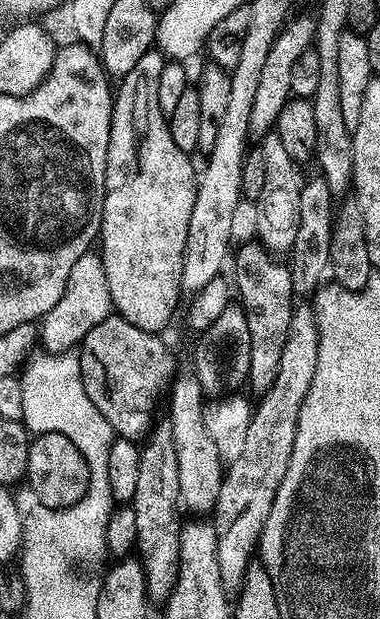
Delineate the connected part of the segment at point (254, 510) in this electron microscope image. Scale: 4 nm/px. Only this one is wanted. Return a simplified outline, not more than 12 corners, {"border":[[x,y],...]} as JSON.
{"border":[[295,305],[272,388],[212,508],[220,580],[241,587],[316,376],[314,307]]}

